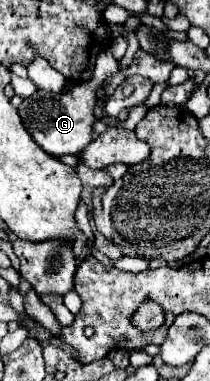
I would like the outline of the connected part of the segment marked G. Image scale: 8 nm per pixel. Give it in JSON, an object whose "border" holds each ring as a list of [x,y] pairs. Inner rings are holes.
{"border":[[[110,47],[101,52],[96,58],[93,78],[90,82],[74,84],[68,94],[54,94],[46,90],[36,90],[30,98],[20,106],[20,116],[28,126],[34,142],[42,146],[52,156],[62,154],[78,154],[88,142],[94,140],[94,106],[96,106],[96,90],[104,80],[119,70],[119,62],[113,57]]]}

